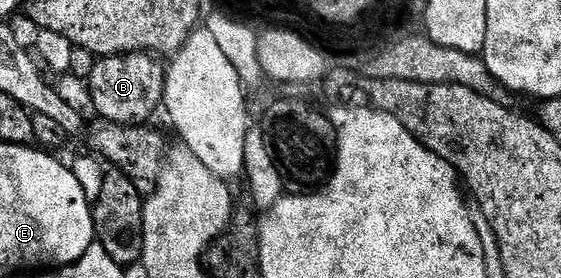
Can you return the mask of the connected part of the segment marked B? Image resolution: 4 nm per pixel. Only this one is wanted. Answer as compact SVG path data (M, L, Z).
M134 50L131 54L110 54L101 57L97 61L94 72L86 79L86 86L92 89L92 102L96 105L96 110L101 119L108 119L112 122L125 124L140 124L148 120L156 109L161 109L164 101L164 85L168 79L165 63L160 63L159 57L151 53Z

